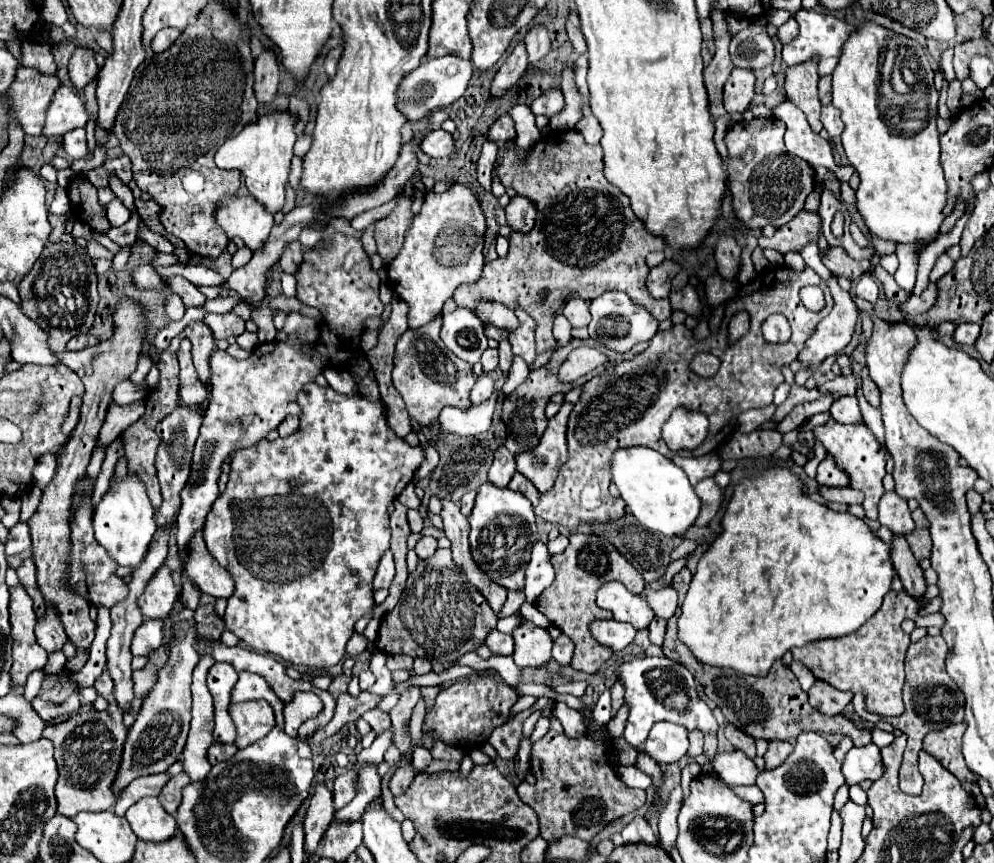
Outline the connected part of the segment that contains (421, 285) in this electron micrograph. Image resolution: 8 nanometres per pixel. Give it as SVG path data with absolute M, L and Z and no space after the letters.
M453 184L443 194L425 194L421 212L413 216L413 222L405 232L405 244L401 252L387 266L391 290L409 306L411 330L435 320L459 284L481 278L485 264L485 232L487 222L481 202L467 186Z

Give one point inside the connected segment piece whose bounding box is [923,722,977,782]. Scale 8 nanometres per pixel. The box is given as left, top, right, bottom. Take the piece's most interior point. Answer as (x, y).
(945, 745)

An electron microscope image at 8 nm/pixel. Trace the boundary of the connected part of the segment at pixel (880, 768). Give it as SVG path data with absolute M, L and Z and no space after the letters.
M875 744L861 748L851 748L843 760L843 776L849 784L859 784L861 780L877 780L885 772L881 750Z

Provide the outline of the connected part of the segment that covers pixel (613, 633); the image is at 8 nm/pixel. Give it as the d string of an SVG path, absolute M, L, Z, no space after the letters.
M595 620L591 624L591 634L593 638L611 648L611 650L623 650L625 646L629 646L637 634L637 630L627 624L627 622L617 622L617 620Z

